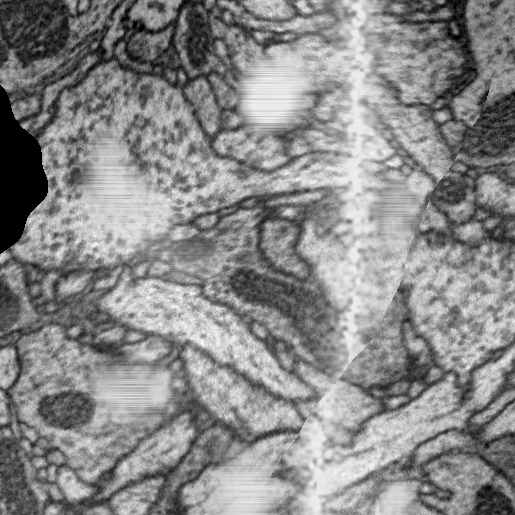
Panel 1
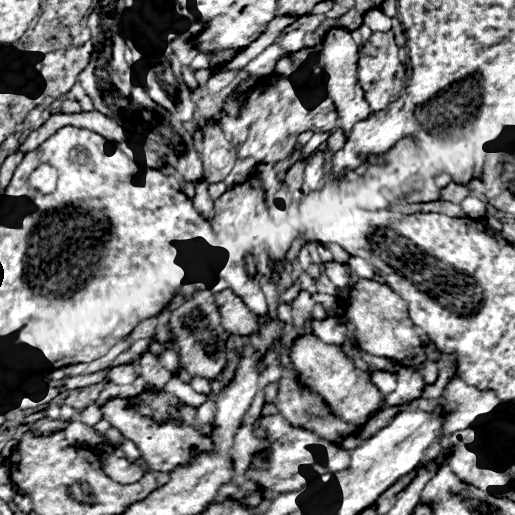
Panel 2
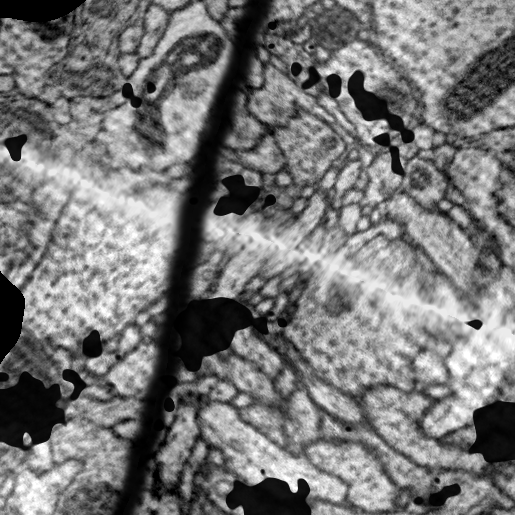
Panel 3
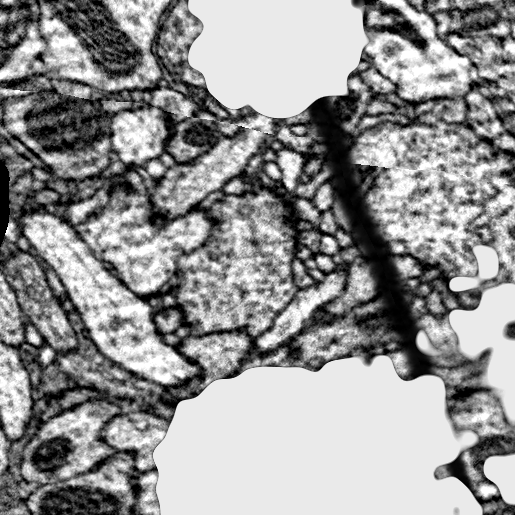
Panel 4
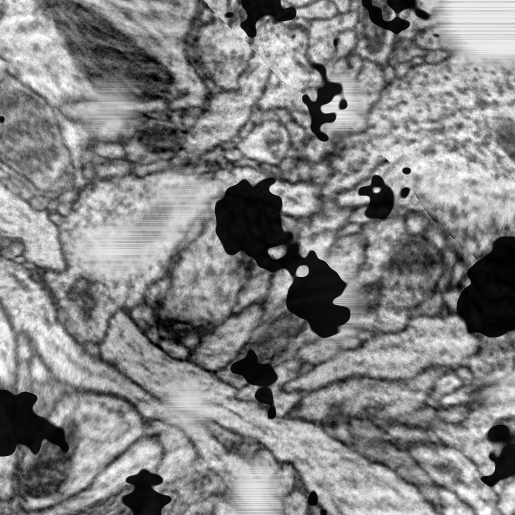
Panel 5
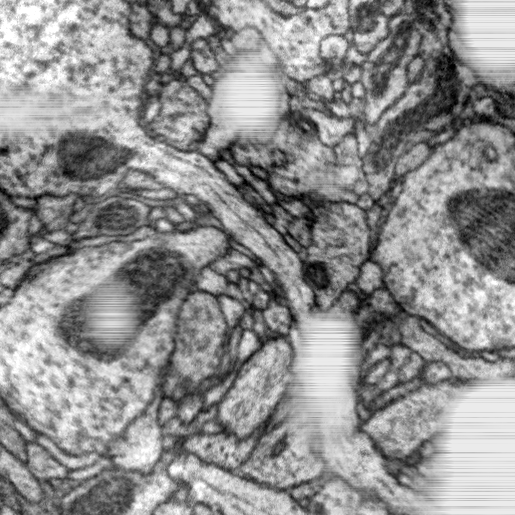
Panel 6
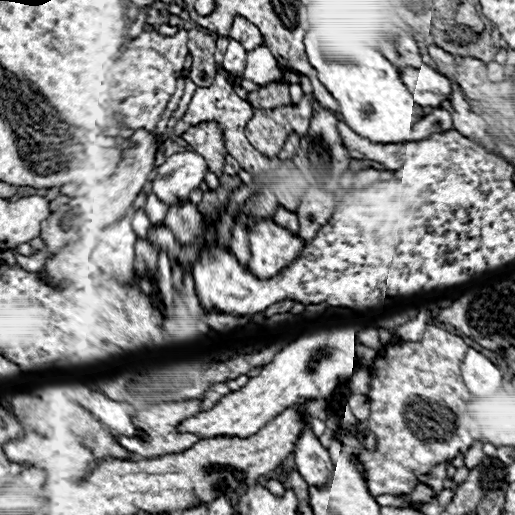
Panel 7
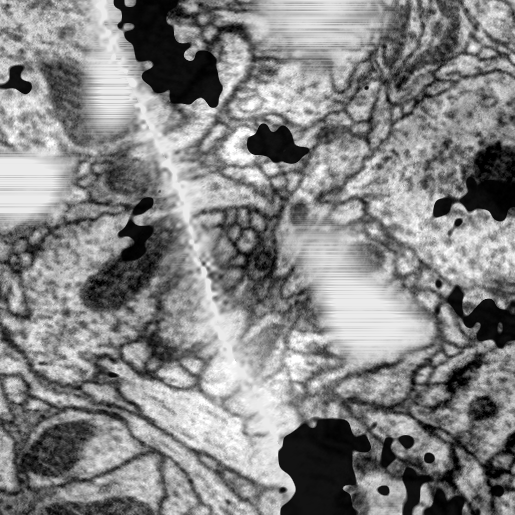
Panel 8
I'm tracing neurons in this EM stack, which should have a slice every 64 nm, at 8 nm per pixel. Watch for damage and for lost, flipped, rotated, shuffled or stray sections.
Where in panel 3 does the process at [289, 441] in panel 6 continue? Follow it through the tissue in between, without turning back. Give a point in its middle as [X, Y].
[369, 489]

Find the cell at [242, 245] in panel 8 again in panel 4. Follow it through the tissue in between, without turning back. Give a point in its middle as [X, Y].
[329, 244]

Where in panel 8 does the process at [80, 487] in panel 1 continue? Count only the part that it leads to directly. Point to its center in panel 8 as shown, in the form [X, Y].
[502, 462]

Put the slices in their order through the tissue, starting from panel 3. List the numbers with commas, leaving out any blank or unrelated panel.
3, 4, 7, 1, 5, 8, 2, 6

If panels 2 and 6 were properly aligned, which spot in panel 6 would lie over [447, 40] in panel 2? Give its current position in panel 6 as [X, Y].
[93, 90]

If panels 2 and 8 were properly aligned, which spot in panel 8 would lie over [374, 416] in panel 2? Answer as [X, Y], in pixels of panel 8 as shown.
[216, 392]

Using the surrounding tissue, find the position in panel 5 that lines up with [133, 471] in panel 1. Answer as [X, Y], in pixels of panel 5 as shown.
[459, 479]

